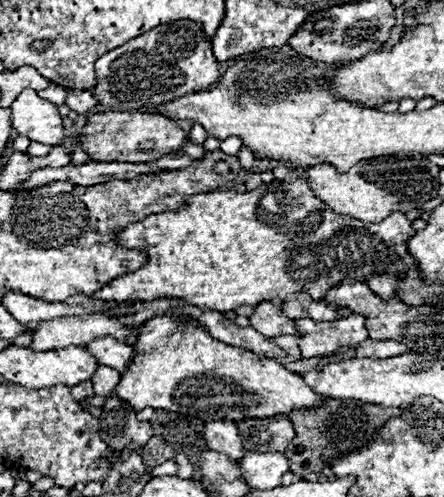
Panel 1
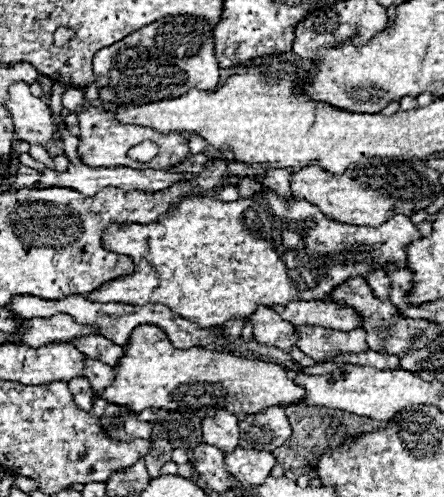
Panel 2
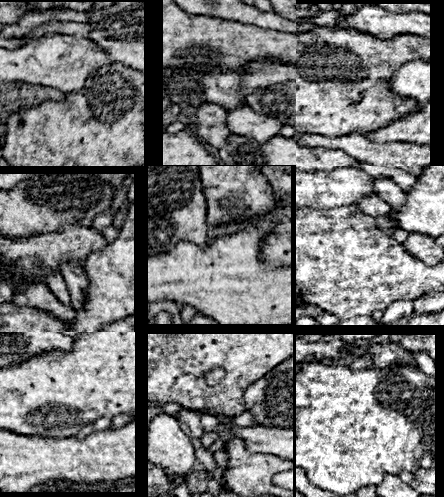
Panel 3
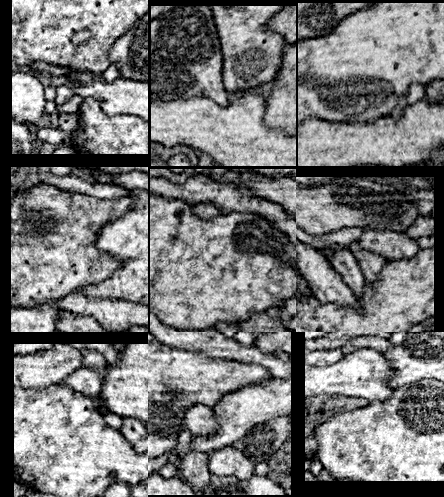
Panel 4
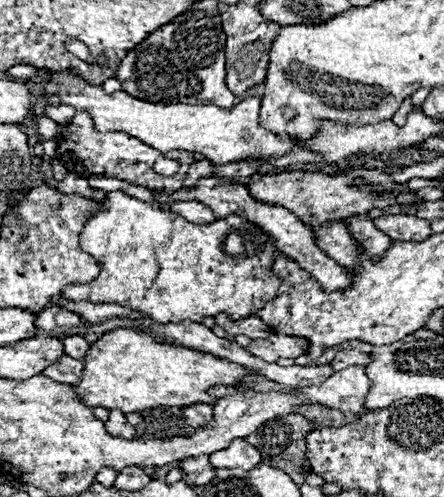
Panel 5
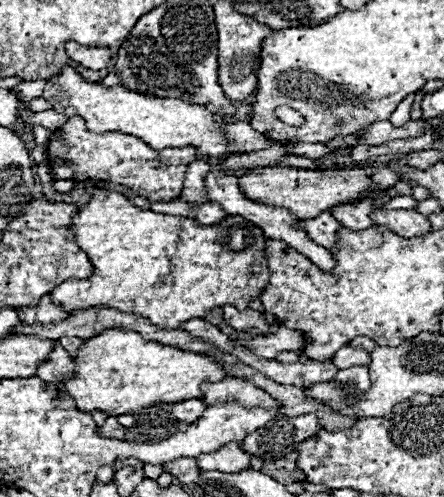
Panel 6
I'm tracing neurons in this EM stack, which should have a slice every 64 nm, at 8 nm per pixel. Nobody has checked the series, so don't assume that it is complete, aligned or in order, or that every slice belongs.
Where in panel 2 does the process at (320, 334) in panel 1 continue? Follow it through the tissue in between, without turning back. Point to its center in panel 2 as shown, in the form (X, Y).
(323, 345)

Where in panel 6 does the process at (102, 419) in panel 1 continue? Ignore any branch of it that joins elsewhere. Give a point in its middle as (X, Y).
(112, 429)

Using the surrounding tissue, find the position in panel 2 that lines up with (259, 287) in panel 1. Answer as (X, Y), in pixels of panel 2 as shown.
(265, 294)

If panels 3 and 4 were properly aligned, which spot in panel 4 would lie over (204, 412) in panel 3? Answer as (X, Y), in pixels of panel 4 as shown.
(64, 68)

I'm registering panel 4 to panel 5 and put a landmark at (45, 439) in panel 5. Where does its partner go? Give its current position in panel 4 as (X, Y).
(56, 448)

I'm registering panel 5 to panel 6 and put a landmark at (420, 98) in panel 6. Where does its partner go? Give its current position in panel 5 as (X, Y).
(421, 100)

